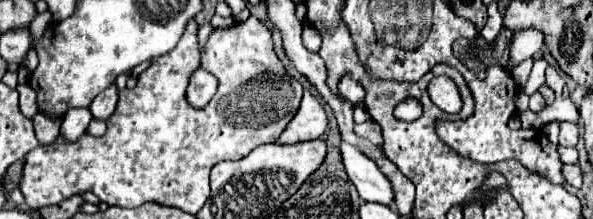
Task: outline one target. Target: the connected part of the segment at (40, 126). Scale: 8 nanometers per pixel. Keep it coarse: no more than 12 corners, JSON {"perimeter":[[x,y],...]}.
{"perimeter":[[38,112],[34,132],[40,146],[58,138],[60,122]]}

